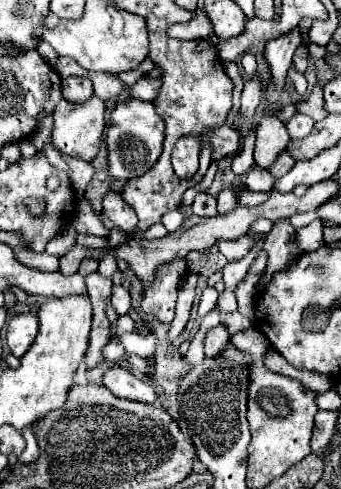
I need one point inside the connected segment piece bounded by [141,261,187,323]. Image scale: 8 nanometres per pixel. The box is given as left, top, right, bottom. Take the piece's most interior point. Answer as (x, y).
(159, 300)

